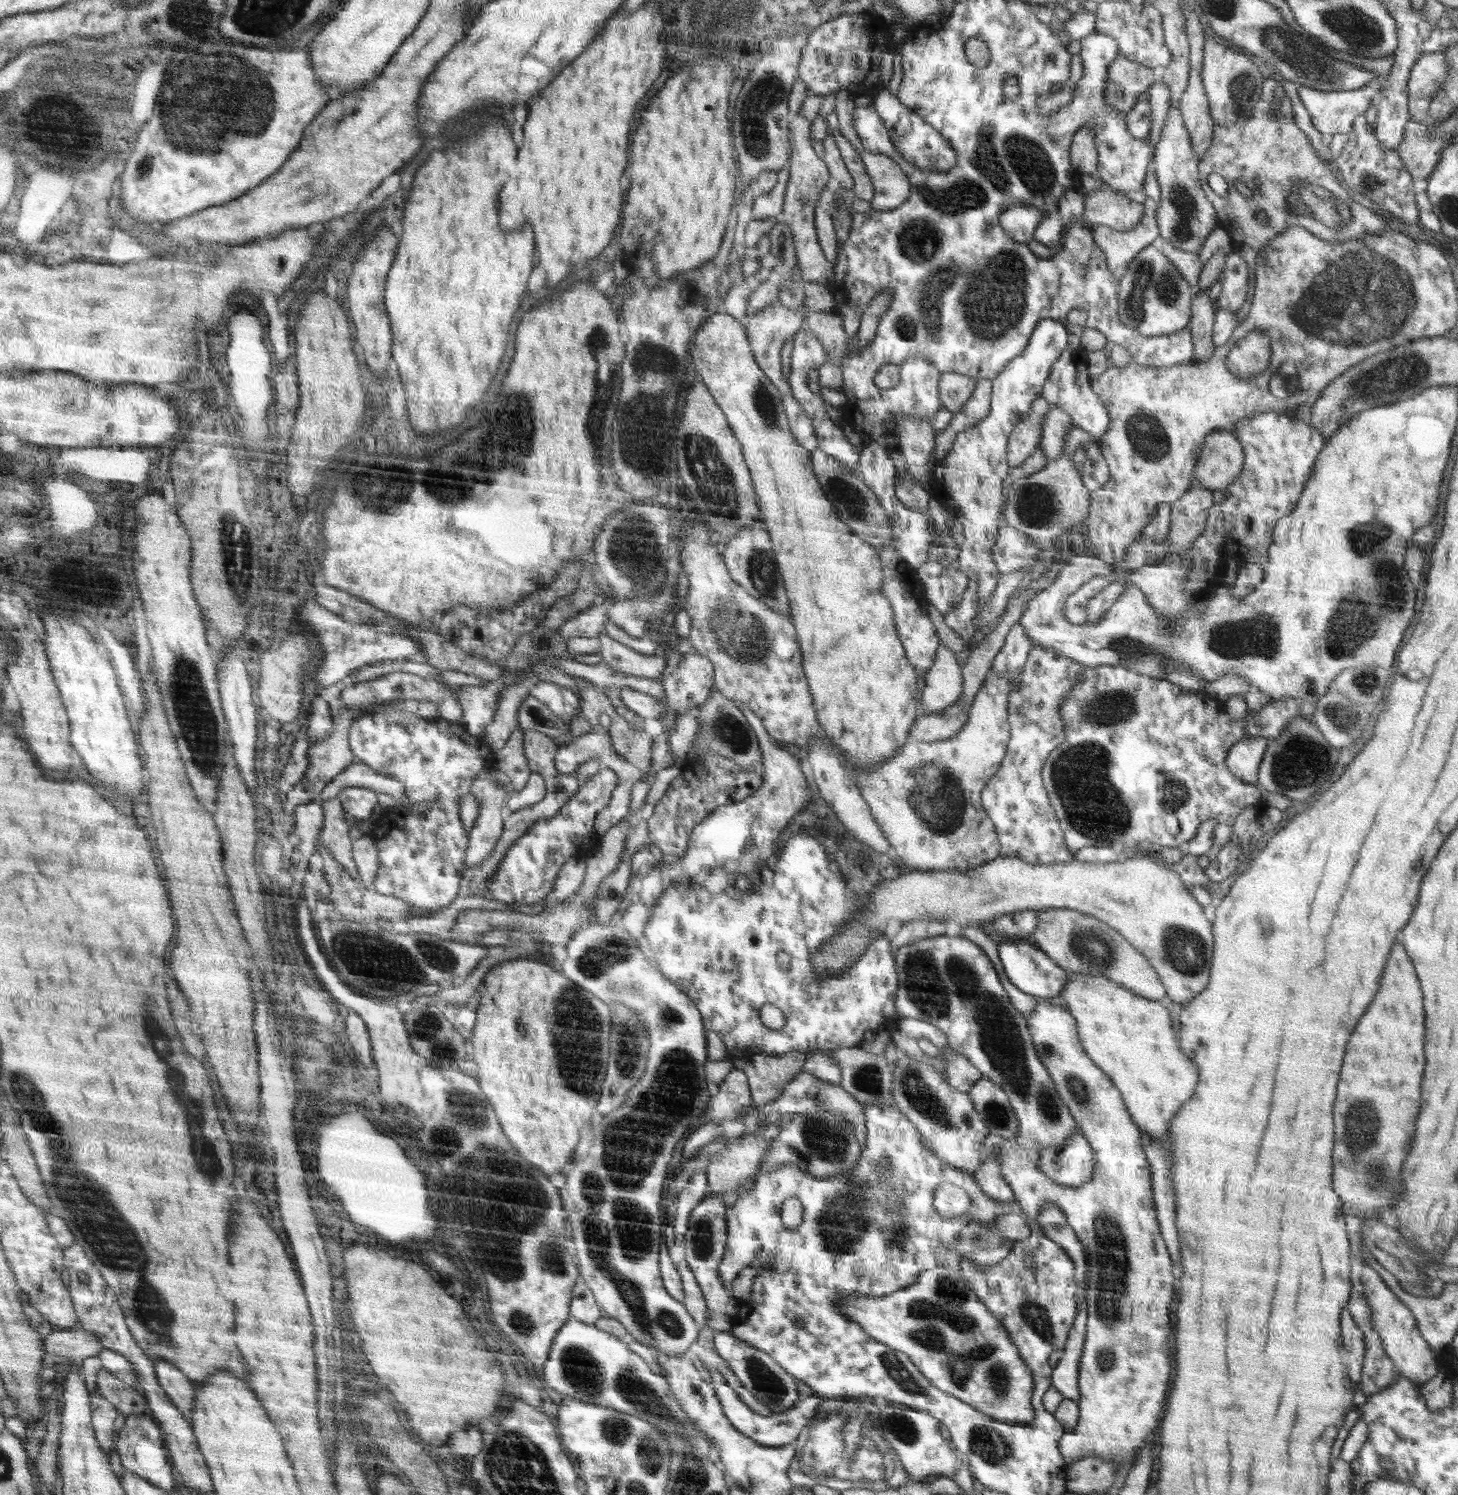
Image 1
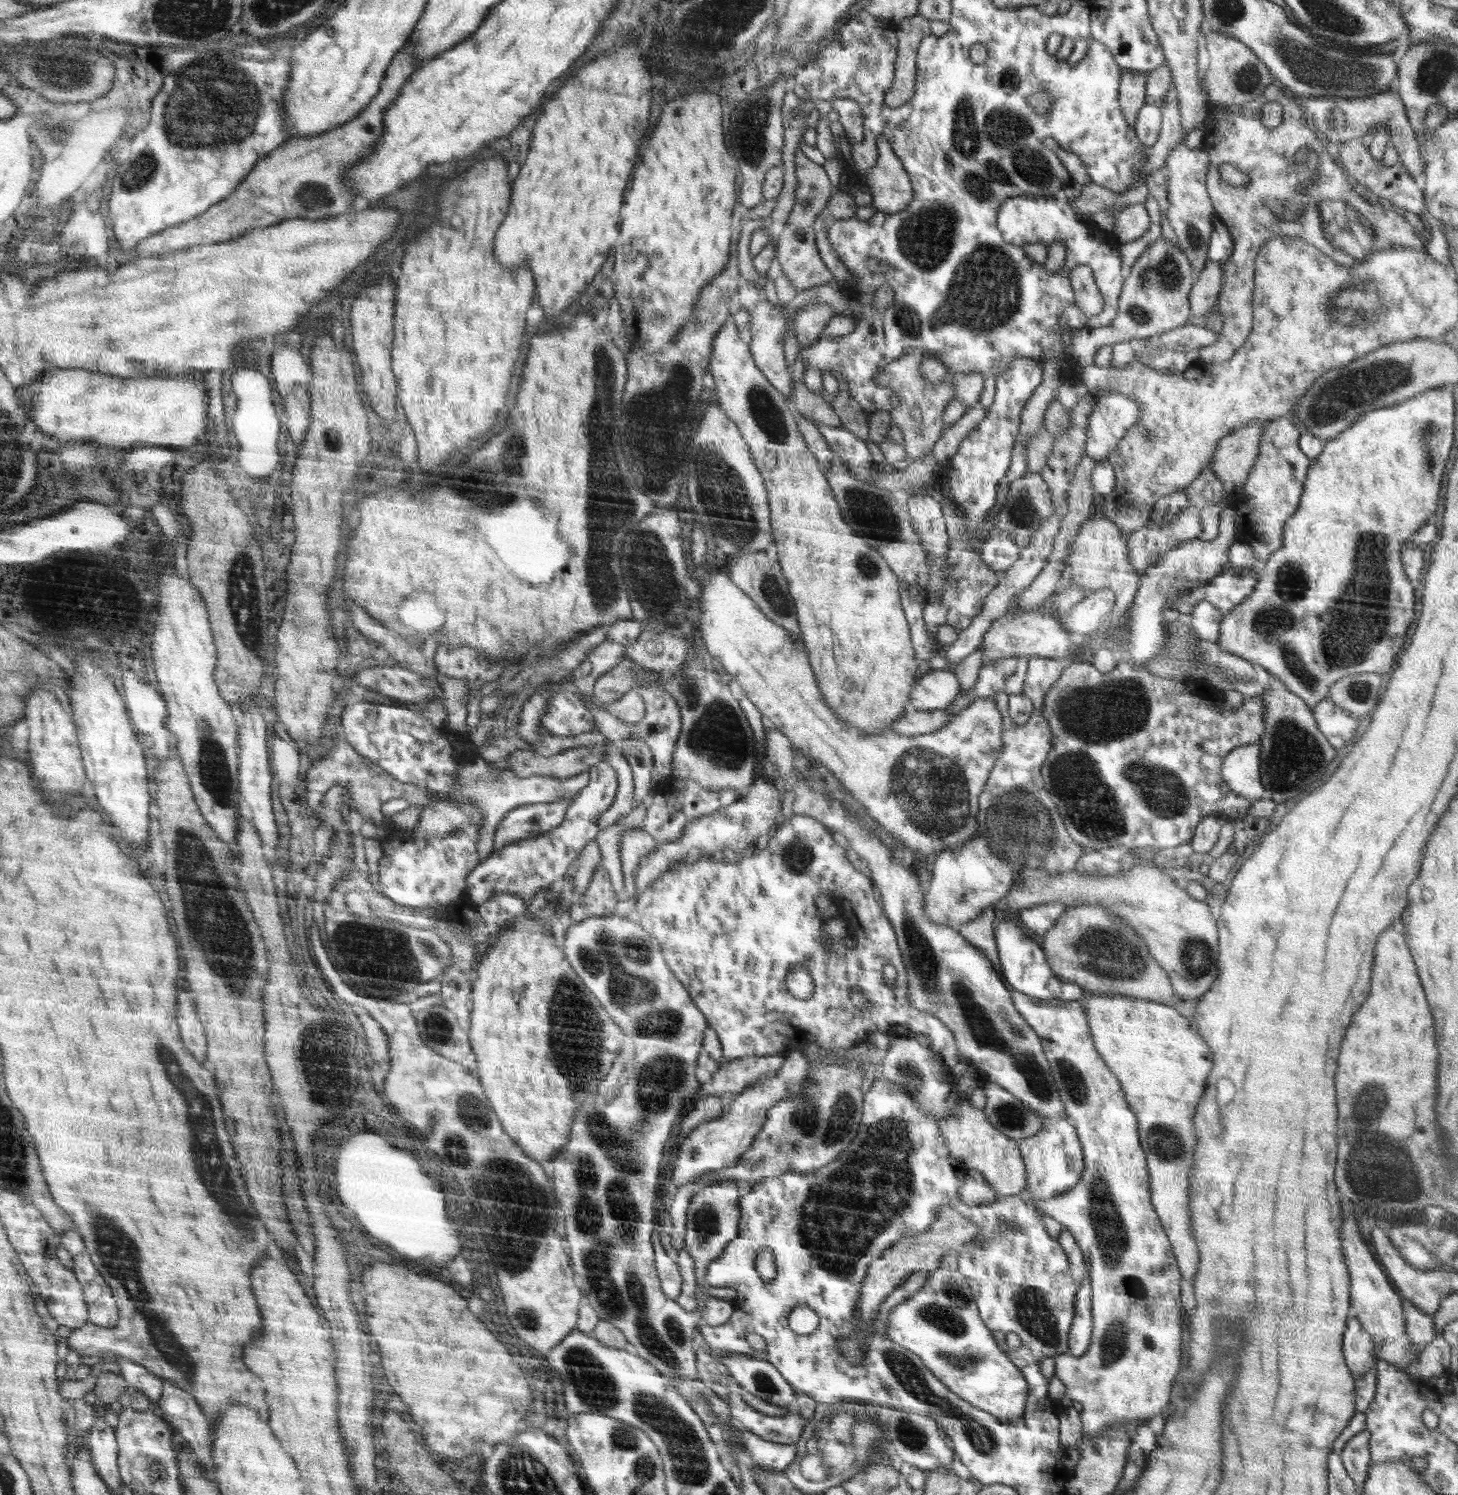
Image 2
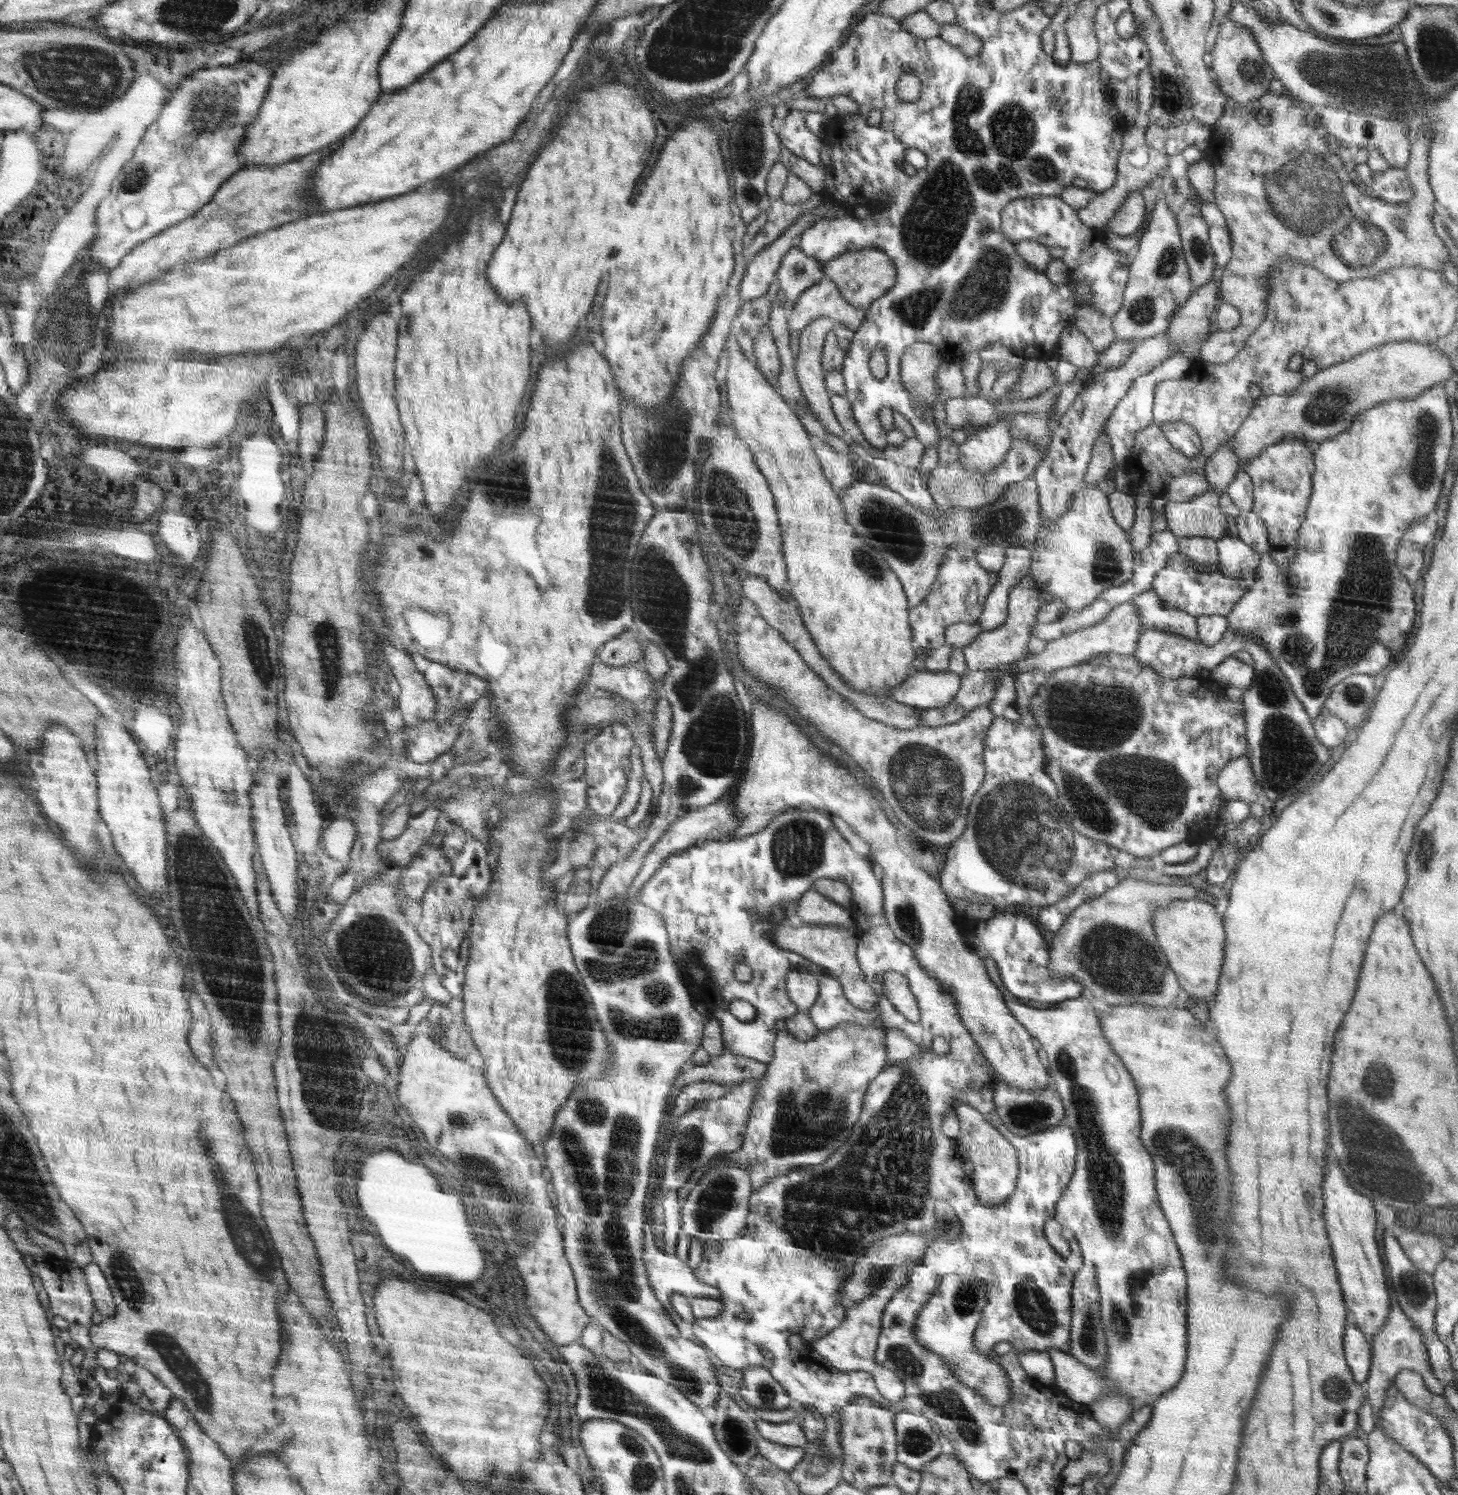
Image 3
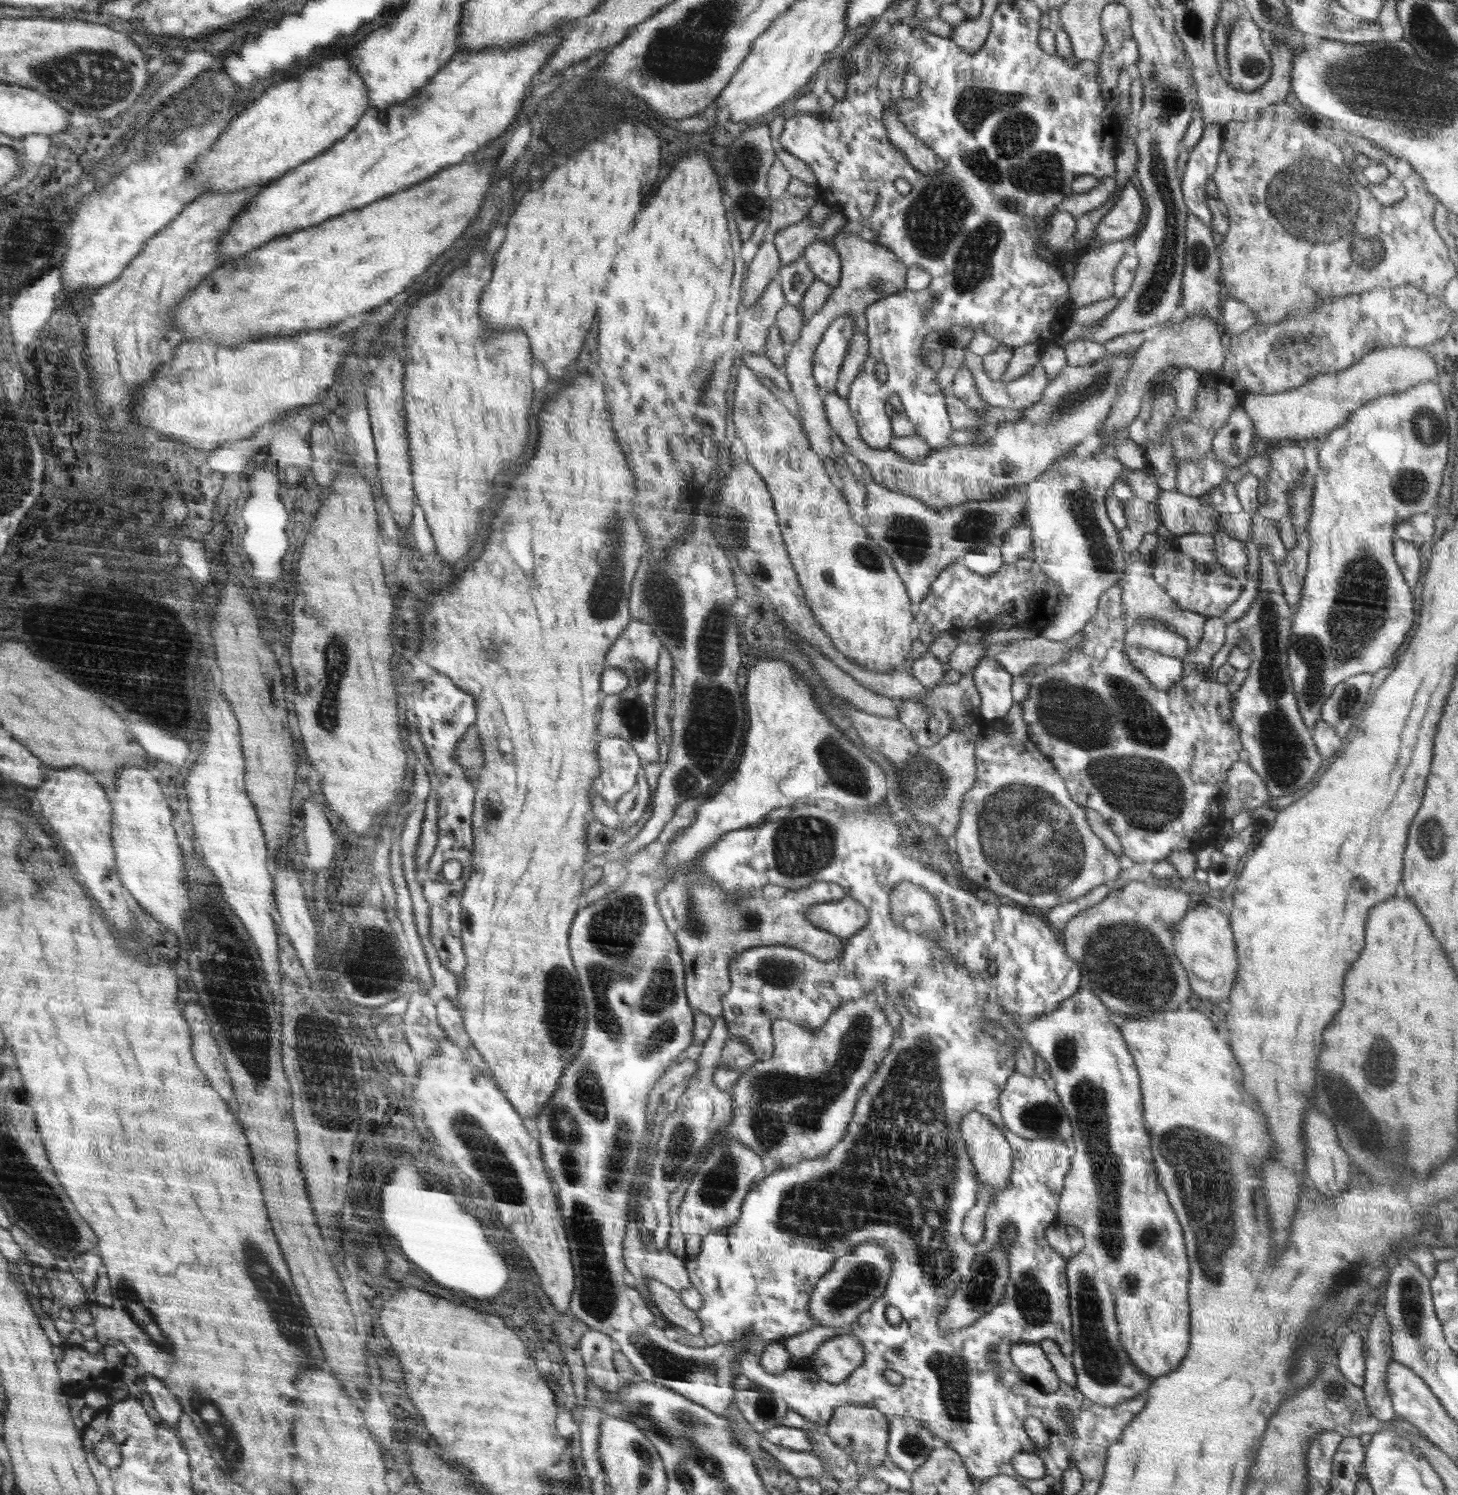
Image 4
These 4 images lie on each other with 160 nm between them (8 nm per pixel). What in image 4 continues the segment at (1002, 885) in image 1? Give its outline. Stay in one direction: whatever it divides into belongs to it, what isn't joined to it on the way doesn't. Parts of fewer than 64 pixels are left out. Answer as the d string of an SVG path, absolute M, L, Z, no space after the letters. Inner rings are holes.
M1200 904L1189 908L1173 930L1173 950L1187 972L1194 994L1198 994L1206 1002L1228 998L1236 978L1238 961L1228 914L1224 914L1221 906L1210 908Z

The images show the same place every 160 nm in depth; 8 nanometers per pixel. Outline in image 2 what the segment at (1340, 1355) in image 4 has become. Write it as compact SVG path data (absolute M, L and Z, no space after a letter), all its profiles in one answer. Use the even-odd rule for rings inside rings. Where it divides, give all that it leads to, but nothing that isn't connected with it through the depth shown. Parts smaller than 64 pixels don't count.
M1348 1317L1343 1334L1343 1357L1355 1380L1374 1368L1378 1359L1374 1354L1370 1334L1356 1317Z

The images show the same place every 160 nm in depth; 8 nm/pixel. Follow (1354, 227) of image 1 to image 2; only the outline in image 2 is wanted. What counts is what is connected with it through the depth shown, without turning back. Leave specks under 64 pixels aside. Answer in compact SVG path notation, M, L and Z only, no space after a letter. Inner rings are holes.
M1270 84L1266 90L1264 90L1261 97L1257 100L1248 102L1244 106L1236 107L1234 106L1231 110L1228 108L1227 111L1220 112L1220 106L1218 109L1214 109L1214 111L1208 116L1204 122L1202 122L1202 126L1205 132L1205 140L1201 148L1206 150L1209 156L1209 165L1207 166L1207 175L1206 175L1206 190L1209 194L1212 207L1215 210L1215 217L1217 217L1220 221L1224 223L1224 226L1230 232L1234 248L1230 258L1225 260L1222 264L1223 267L1223 285L1221 286L1221 291L1219 292L1219 297L1217 298L1218 310L1220 310L1220 314L1224 317L1224 324L1222 325L1221 331L1217 335L1217 341L1214 345L1205 346L1202 349L1199 349L1198 352L1198 361L1204 363L1217 363L1228 360L1236 354L1236 350L1240 348L1240 345L1246 340L1246 337L1250 334L1250 329L1253 328L1253 290L1254 290L1254 279L1255 279L1255 258L1257 257L1258 251L1261 249L1261 246L1266 244L1270 239L1276 237L1290 237L1295 239L1302 239L1303 241L1308 242L1309 245L1314 245L1321 253L1327 254L1328 257L1332 257L1333 261L1336 264L1348 267L1352 266L1355 259L1360 259L1365 261L1365 259L1369 260L1372 252L1375 251L1383 251L1386 249L1393 249L1394 247L1402 247L1403 249L1422 249L1425 250L1424 242L1422 242L1422 238L1418 236L1418 231L1412 227L1412 224L1406 221L1404 217L1403 211L1399 209L1395 209L1390 205L1382 204L1379 206L1372 206L1368 202L1368 200L1364 199L1363 196L1359 196L1358 193L1354 192L1352 189L1353 181L1349 179L1346 169L1340 164L1336 157L1331 156L1326 150L1326 140L1321 136L1319 132L1317 132L1310 123L1310 120L1307 118L1306 113L1300 109L1293 101L1286 98L1286 94L1279 87L1276 87ZM1268 102L1276 102L1283 106L1283 119L1280 123L1280 126L1277 128L1268 129L1263 126L1261 123L1261 110L1262 106L1264 106ZM1220 164L1232 164L1240 172L1244 172L1244 174L1248 175L1248 182L1242 186L1232 186L1220 177L1220 172L1218 168L1220 168Z

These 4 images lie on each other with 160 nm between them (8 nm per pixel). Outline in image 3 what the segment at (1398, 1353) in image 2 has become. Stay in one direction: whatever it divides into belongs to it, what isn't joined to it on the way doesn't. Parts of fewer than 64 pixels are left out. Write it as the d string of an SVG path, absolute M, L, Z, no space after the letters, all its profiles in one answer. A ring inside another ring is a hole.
M1331 1154L1326 1156L1324 1162L1326 1165L1323 1178L1323 1217L1344 1303L1347 1311L1354 1314L1357 1327L1368 1338L1374 1338L1385 1326L1390 1312L1390 1298L1384 1281L1383 1263L1374 1237L1377 1221L1374 1205L1369 1198L1362 1196L1350 1186L1342 1168L1334 1162Z

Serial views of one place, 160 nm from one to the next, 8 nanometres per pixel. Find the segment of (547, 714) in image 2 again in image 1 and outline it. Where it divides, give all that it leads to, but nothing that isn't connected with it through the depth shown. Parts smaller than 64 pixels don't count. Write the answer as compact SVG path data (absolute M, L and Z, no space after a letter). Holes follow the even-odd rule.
M540 680L531 689L531 694L565 723L570 724L574 717L582 713L580 695L558 684Z

